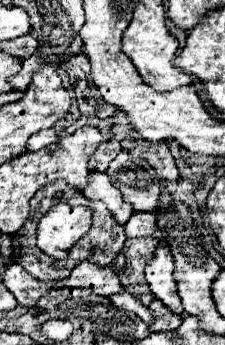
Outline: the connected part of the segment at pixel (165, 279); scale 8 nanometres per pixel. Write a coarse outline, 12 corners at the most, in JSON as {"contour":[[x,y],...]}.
{"contour":[[160,239],[146,265],[152,293],[182,315],[174,255]]}

